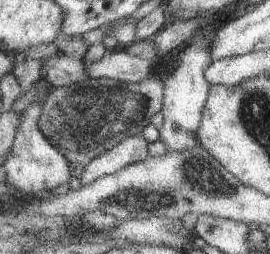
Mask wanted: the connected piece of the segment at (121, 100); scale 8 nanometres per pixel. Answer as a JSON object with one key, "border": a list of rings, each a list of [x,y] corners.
{"border":[[[179,53],[167,56],[157,76],[153,74],[140,84],[88,79],[80,84],[54,88],[43,105],[40,128],[45,137],[67,156],[72,177],[81,178],[87,166],[106,150],[127,138],[142,135],[151,125],[151,118],[162,113],[165,78],[180,65],[182,54]]]}

